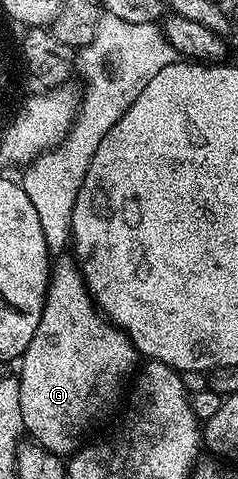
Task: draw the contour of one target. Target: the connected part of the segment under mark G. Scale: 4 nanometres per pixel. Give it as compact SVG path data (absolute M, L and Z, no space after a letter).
M70 256L61 258L56 265L54 262L49 269L47 298L41 311L41 323L37 323L37 331L33 339L29 339L29 347L18 362L21 419L26 436L42 449L48 449L50 453L56 455L74 453L81 445L79 432L89 428L91 420L98 413L105 412L118 399L123 384L125 389L129 378L136 372L135 360L137 354L134 343L128 339L123 330L111 324L95 304L87 284L83 282L79 266Z

